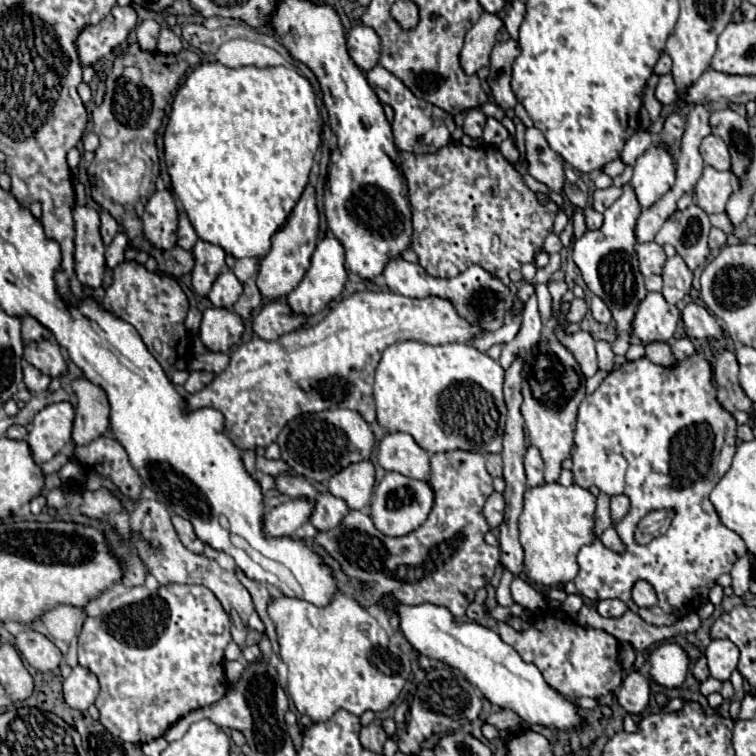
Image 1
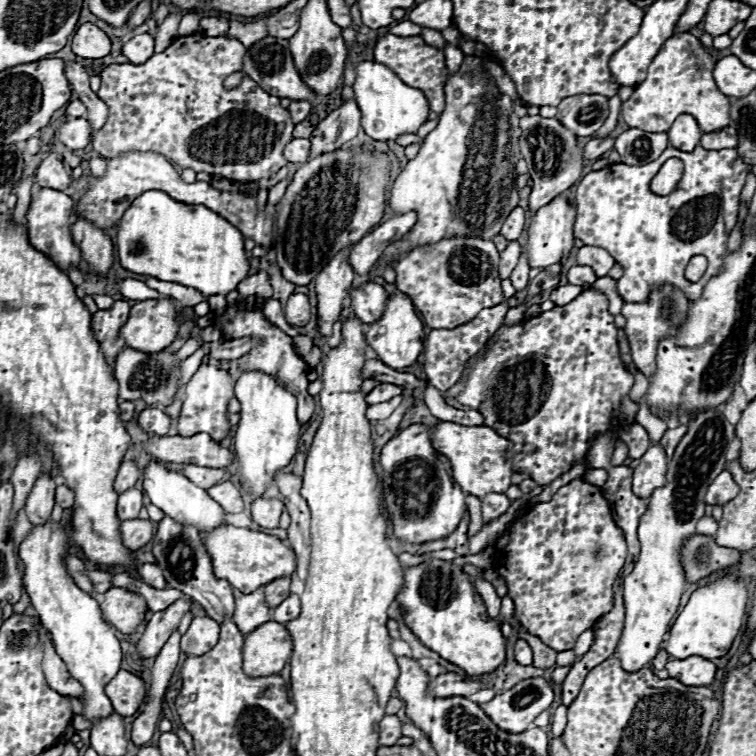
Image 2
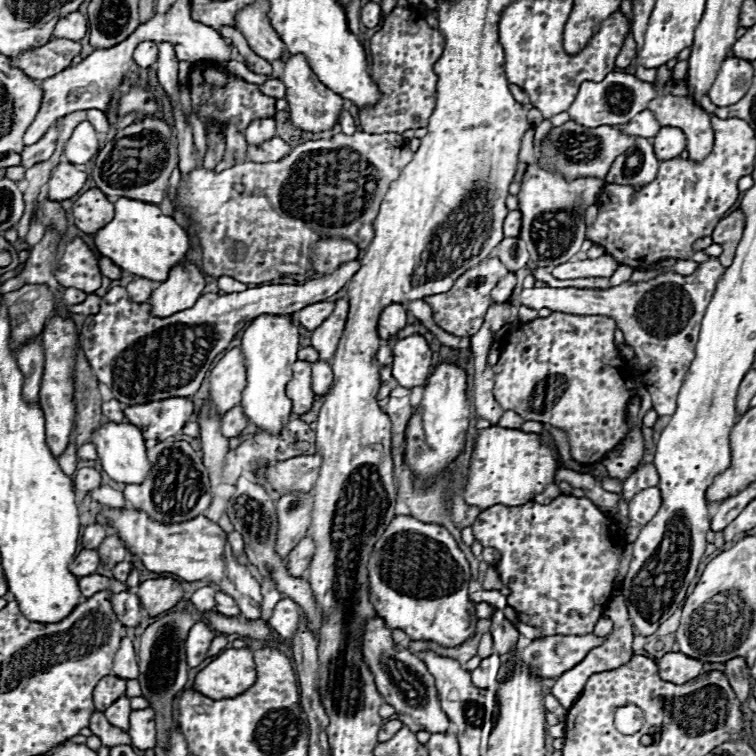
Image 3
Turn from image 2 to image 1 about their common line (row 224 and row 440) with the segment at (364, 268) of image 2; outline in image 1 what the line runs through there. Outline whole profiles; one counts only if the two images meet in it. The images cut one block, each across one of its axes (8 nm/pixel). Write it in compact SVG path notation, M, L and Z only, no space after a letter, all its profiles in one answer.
M388 432L376 444L376 458L384 470L392 470L408 478L428 482L430 476L428 454L414 442L410 434Z

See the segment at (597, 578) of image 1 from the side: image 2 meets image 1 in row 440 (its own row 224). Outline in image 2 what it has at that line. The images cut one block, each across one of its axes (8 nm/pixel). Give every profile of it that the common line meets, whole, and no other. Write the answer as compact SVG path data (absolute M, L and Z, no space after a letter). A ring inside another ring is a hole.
M668 146L656 162L648 162L644 166L608 164L602 170L588 172L578 184L576 190L578 216L574 224L574 236L582 240L586 246L608 250L614 256L616 264L624 266L624 276L618 280L618 294L622 296L624 302L646 302L648 294L664 284L676 286L678 290L688 294L688 298L696 300L702 294L706 282L712 276L716 276L722 268L728 234L738 222L738 206L746 174L748 174L746 164L738 156L736 148L704 150L702 146L696 146L692 152L682 152ZM668 158L680 158L684 162L684 174L670 194L658 196L650 190L650 180L658 174L660 166ZM696 254L704 254L708 258L708 268L698 282L690 282L684 278L684 268Z

